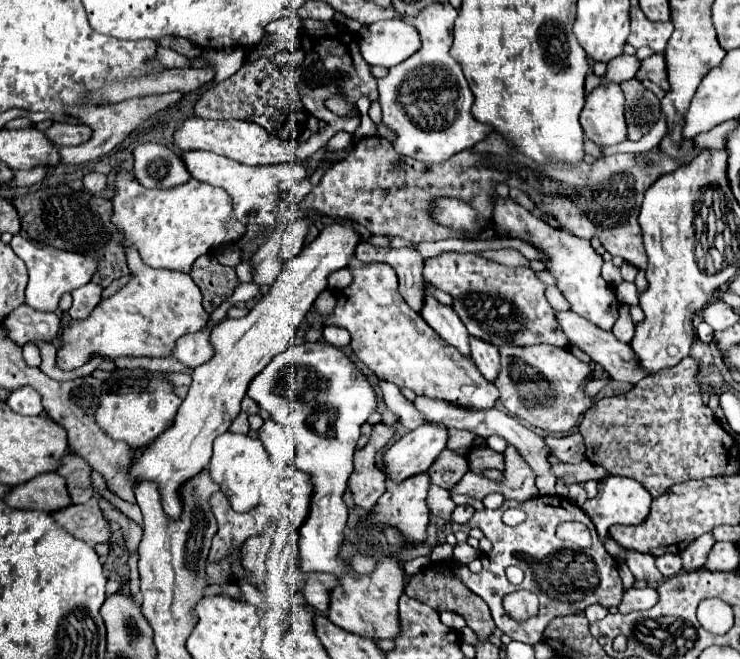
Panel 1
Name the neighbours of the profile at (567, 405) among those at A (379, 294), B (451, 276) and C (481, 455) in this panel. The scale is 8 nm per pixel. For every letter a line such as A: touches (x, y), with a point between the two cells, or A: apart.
A: touches (497, 389)
B: touches (534, 344)
C: apart

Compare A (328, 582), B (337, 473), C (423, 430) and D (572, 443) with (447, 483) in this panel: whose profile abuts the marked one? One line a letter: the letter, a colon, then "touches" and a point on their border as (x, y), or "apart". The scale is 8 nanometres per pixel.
A: apart
B: apart
C: touches (435, 458)
D: apart

